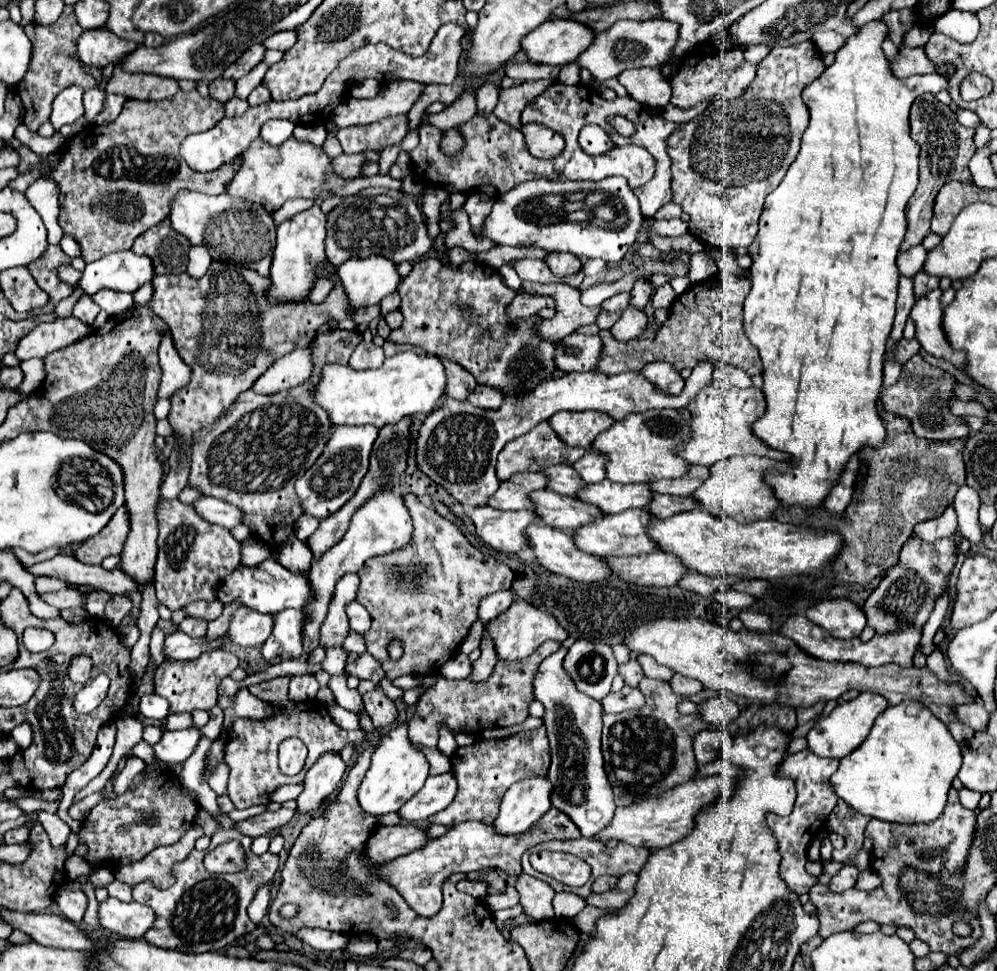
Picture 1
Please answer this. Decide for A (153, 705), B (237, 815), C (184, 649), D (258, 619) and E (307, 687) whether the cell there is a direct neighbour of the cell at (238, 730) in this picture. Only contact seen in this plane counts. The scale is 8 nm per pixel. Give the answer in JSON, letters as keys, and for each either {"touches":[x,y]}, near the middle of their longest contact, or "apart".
{"A":"apart","B":{"touches":[251,806]},"C":"apart","D":"apart","E":{"touches":[293,699]}}

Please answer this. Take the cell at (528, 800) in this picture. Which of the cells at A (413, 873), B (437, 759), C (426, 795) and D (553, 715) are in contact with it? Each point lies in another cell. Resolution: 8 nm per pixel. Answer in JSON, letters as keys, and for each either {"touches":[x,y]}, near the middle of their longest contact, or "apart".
{"A":{"touches":[522,832]},"B":"apart","C":"apart","D":{"touches":[551,790]}}

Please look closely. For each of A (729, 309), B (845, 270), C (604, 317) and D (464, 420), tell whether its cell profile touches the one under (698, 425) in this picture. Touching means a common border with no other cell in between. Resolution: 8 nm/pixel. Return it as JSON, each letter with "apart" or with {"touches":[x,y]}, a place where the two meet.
{"A":{"touches":[742,369]},"B":{"touches":[760,439]},"C":"apart","D":{"touches":[696,392]}}

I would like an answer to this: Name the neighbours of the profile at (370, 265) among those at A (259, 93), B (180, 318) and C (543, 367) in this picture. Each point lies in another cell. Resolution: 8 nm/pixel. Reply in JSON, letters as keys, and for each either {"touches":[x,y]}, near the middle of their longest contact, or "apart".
{"A":"apart","B":{"touches":[346,295]},"C":{"touches":[399,285]}}

